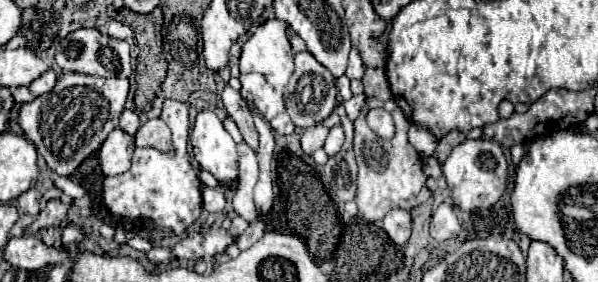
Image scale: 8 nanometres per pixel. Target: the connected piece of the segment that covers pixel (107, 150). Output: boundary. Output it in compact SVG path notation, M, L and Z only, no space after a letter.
M116 128L100 148L100 166L106 176L122 174L130 168L134 152L134 136Z

